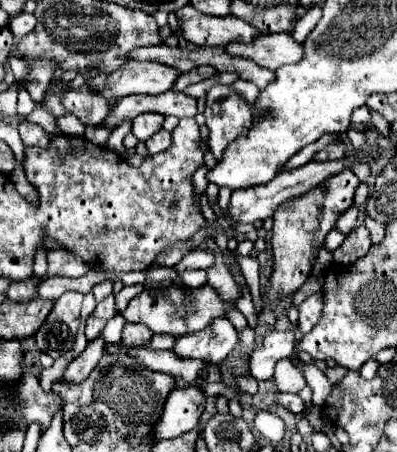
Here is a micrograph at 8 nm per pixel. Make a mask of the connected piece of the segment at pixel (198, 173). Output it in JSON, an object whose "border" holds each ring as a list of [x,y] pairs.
{"border":[[[203,164],[203,166],[199,166],[197,170],[195,170],[195,174],[193,174],[193,184],[195,184],[195,198],[199,200],[199,196],[205,192],[205,188],[207,188],[207,178],[205,178],[205,174],[207,174],[207,166]]]}

